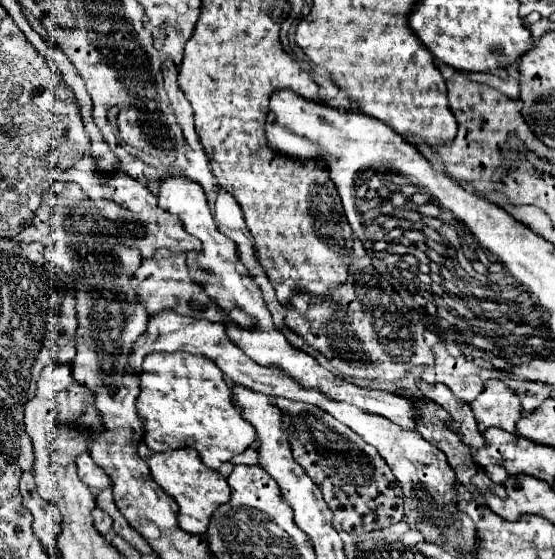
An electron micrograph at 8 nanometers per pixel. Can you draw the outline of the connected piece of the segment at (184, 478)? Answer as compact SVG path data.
M143 441L139 445L139 455L147 461L153 479L165 489L169 491L169 495L173 495L173 499L179 505L179 517L181 517L181 529L189 531L189 533L205 533L207 525L209 525L209 517L211 513L229 501L229 485L227 479L213 469L207 469L197 451L193 447L185 447L185 449L175 449L175 451L165 451L165 453L155 453L151 451Z

